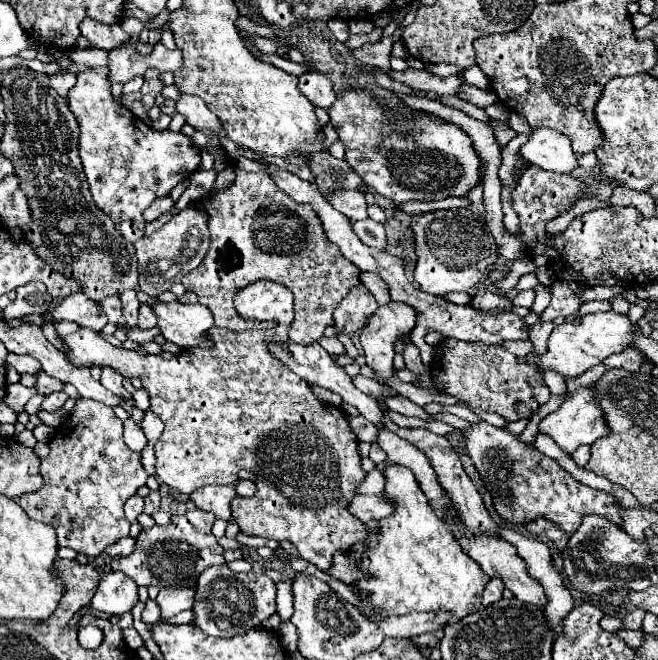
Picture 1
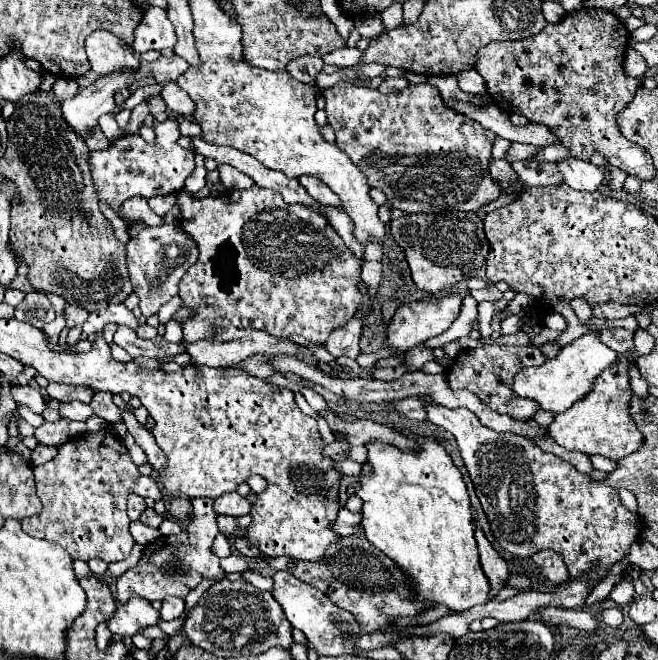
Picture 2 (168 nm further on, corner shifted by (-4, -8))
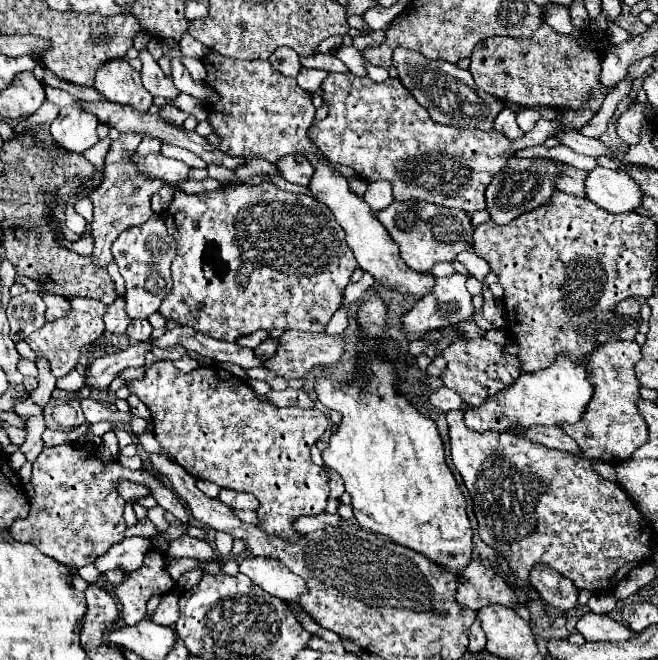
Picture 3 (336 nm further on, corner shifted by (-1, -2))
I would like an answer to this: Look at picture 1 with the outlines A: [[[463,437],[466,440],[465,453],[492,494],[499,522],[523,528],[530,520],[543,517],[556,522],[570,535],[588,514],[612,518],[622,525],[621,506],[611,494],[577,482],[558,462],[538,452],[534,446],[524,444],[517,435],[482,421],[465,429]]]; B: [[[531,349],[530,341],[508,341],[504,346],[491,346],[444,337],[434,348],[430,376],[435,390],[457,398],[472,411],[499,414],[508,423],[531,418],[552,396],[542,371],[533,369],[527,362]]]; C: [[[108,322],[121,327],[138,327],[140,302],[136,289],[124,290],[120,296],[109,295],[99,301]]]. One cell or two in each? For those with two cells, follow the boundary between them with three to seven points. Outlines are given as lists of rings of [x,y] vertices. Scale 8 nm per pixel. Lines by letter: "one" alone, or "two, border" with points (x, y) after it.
A: one
B: one
C: two, border (120, 296), (122, 318), (128, 326)

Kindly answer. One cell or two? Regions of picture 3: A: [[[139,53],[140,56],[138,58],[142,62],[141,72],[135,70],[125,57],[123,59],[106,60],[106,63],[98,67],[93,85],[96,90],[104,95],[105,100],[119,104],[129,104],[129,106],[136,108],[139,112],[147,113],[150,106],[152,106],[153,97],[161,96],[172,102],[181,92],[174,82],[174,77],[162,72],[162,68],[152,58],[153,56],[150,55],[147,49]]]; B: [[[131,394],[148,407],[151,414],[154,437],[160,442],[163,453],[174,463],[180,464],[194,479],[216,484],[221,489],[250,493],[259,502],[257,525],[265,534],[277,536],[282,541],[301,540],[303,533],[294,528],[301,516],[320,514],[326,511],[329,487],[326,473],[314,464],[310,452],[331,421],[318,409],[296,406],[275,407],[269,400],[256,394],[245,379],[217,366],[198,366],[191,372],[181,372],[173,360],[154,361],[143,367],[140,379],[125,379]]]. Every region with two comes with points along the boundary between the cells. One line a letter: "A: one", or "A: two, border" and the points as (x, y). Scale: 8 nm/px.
A: two, border (141, 72), (141, 84), (153, 96)
B: one

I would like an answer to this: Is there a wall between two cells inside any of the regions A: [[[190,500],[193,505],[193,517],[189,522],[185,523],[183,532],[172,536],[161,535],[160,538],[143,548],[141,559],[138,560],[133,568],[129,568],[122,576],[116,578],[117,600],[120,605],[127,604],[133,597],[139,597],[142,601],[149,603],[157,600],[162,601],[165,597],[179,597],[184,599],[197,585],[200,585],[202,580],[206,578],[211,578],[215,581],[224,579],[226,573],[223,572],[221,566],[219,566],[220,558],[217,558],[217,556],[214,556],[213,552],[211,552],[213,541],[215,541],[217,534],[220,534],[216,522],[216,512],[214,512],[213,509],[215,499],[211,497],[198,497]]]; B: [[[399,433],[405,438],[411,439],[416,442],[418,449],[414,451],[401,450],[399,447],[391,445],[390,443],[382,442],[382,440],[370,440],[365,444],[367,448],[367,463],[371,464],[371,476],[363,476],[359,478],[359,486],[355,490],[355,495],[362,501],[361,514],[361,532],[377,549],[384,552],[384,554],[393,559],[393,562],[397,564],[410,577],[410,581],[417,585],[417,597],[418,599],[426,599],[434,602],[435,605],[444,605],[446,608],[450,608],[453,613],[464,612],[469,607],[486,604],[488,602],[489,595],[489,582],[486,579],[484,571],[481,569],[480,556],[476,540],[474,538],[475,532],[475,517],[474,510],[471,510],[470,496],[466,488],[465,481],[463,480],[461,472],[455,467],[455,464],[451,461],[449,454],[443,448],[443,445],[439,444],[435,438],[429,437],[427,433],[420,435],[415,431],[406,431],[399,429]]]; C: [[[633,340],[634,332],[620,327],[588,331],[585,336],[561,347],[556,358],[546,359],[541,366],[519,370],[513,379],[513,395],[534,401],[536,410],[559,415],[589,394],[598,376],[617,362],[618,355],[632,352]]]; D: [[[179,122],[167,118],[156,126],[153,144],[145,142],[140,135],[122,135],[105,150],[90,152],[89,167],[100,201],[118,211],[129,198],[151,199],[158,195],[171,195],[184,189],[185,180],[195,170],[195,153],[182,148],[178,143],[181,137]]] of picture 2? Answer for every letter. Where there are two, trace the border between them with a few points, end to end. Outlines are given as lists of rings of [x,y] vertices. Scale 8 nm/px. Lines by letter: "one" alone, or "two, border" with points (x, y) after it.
A: one
B: one
C: two, border (594, 332), (607, 346), (618, 354)
D: one

